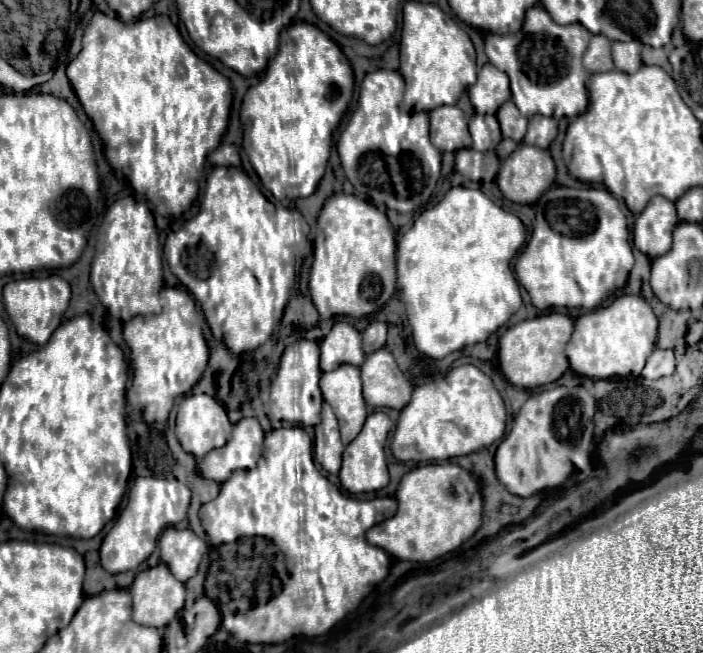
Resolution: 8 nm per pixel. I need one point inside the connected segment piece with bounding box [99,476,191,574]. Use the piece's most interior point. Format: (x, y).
(154, 503)

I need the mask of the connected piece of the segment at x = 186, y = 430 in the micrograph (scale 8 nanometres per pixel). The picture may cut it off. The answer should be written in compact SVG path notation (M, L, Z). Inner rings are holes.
M187 394L179 402L175 436L181 442L183 450L193 454L197 460L201 460L209 450L225 446L227 440L231 438L232 430L233 424L229 422L225 408L213 396L193 396L193 394Z

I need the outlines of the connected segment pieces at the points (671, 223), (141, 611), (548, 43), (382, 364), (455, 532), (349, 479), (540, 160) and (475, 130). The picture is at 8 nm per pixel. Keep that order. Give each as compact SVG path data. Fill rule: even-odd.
M653 196L647 208L637 216L633 226L633 244L651 260L665 254L671 244L671 232L677 224L673 202L663 196Z
M163 562L155 568L141 570L135 576L129 592L133 596L133 620L143 626L153 626L153 628L167 626L185 604L185 586L179 580L175 580L175 576L169 572L169 568Z
M533 6L527 12L527 18L523 22L523 28L515 34L487 34L485 38L485 54L489 62L503 70L510 80L511 100L519 108L519 112L527 118L541 114L555 119L562 117L573 117L583 114L587 110L589 98L587 98L587 88L585 88L585 68L581 64L581 58L585 54L585 48L591 40L591 32L585 30L581 24L569 24L569 26L559 26L551 20L551 16L541 8Z
M379 348L365 358L361 380L365 402L373 408L401 410L411 400L413 384L403 376L387 348Z
M425 464L407 472L397 488L399 510L393 518L373 526L367 532L367 540L373 546L383 548L397 560L429 562L447 552L457 550L467 542L481 526L481 502L471 500L477 492L477 482L459 464Z
M373 412L367 416L363 430L357 434L357 438L345 448L343 452L343 466L339 472L341 486L349 490L351 494L363 494L363 492L375 492L389 484L387 474L387 462L385 462L385 440L389 430L393 428L393 422L385 412Z
M519 144L517 150L503 160L497 186L505 198L517 204L533 204L555 182L555 164L547 150Z
M475 115L469 120L469 132L473 138L473 150L494 150L502 139L496 115Z

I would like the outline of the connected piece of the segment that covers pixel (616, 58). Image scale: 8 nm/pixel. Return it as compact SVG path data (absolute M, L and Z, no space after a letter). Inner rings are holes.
M629 40L629 42L613 42L613 62L615 68L627 74L637 72L643 62L641 62L641 48L643 44L639 40Z

